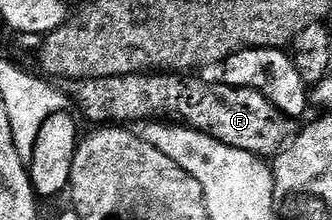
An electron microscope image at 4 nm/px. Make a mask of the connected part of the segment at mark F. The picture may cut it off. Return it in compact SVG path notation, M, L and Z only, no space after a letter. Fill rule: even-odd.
M145 71L131 73L125 77L99 77L98 79L65 80L62 88L71 104L77 105L81 113L92 123L179 123L197 129L226 147L238 147L257 159L270 159L279 153L298 131L297 122L279 111L264 95L250 87L238 87L217 83L211 85L200 75L181 75L167 71Z

